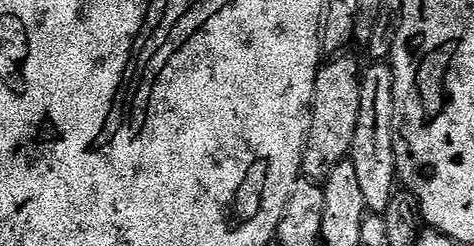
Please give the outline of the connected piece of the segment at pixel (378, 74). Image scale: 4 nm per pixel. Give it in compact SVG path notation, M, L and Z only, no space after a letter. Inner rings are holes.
M375 61L372 67L362 72L361 81L361 113L357 117L357 133L353 133L353 145L349 162L357 169L357 178L361 185L361 194L365 197L368 212L375 217L382 216L389 205L392 195L397 190L397 176L395 174L395 154L393 153L393 73L390 66L383 61Z

